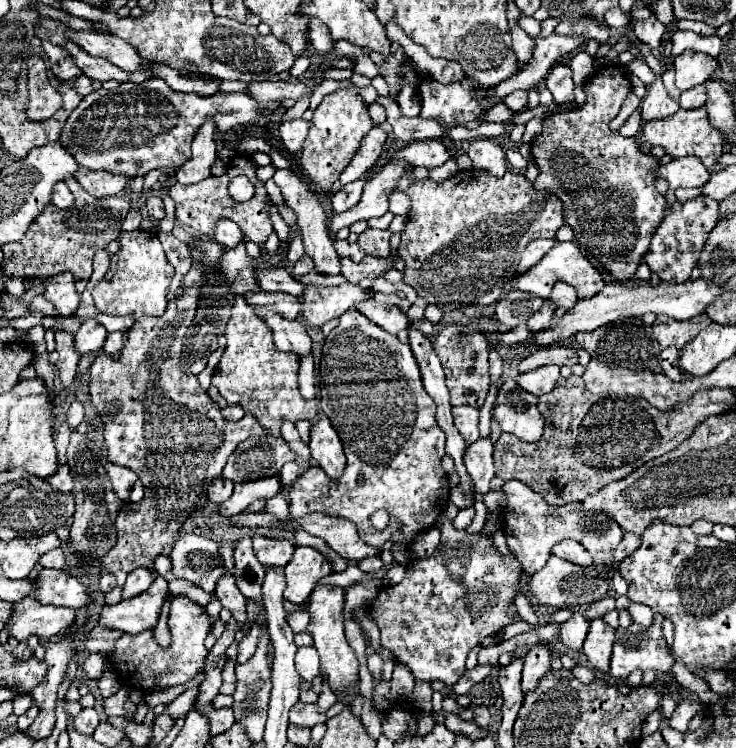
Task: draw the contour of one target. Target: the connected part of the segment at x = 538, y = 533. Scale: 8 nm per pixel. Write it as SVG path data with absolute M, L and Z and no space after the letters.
M516 479L508 480L502 490L507 498L506 506L502 509L506 522L503 529L507 545L514 552L514 556L522 560L524 572L528 576L538 572L548 562L552 546L566 538L578 540L598 564L600 562L610 564L614 560L614 550L624 534L614 518L604 516L604 512L586 512L580 508L580 504L568 504L558 508L550 506L538 492L534 492L532 488Z

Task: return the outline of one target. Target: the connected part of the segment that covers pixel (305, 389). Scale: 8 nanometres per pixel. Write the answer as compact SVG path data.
M312 354L300 358L298 370L298 386L300 393L306 400L314 400L316 398L316 372L314 372L314 358Z

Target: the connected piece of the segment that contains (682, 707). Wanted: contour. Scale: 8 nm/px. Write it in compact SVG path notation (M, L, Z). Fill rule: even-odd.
M684 698L678 702L674 714L670 716L670 726L674 730L680 730L680 732L686 732L688 730L688 724L690 720L700 712L700 700L696 698Z

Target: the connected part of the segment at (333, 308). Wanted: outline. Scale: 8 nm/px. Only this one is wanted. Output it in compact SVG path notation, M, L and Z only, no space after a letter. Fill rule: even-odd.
M340 284L332 288L306 286L302 294L302 318L312 326L322 326L328 320L340 318L342 312L354 308L354 304L368 300L374 292L354 284Z

